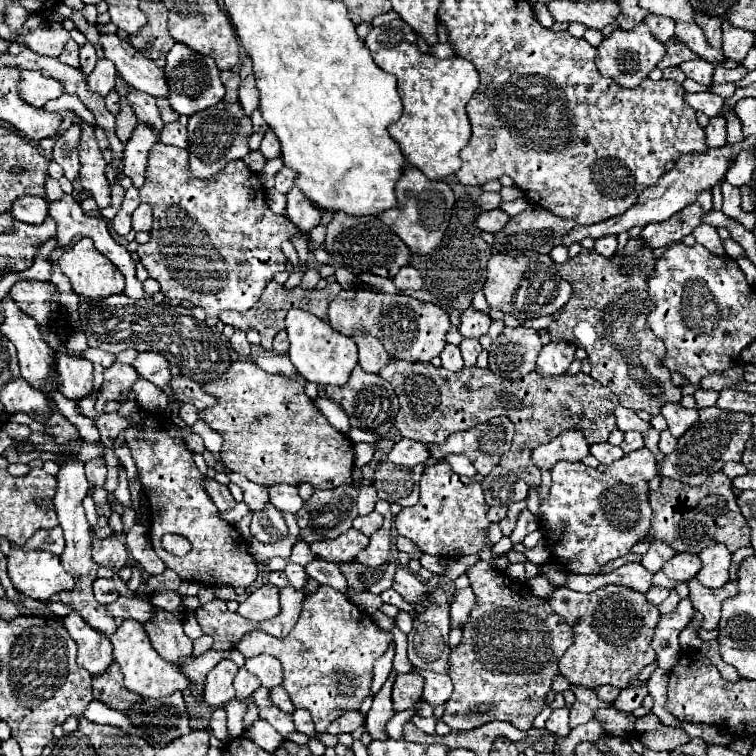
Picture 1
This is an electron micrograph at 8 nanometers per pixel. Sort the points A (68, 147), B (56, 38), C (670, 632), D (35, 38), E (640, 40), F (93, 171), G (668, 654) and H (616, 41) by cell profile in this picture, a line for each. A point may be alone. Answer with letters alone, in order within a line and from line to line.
A
B D
C G
E H
F

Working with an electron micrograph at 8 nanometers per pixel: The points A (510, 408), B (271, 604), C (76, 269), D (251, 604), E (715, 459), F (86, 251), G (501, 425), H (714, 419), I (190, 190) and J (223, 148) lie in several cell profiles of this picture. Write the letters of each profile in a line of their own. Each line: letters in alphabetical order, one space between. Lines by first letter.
A
B D
C F
E H
G
I
J

